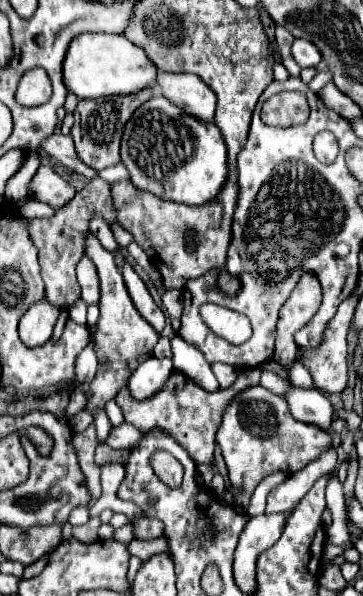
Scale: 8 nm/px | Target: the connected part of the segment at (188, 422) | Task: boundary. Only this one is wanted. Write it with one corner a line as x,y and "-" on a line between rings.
261,368
255,370
241,370
235,384
229,386
227,390
217,390
217,392
205,392
203,388
199,388
193,380
189,380
185,374
181,372
173,372
169,376
169,380
165,382
165,388
159,390
153,398
149,400
135,400
129,398
129,390
123,388
117,394
117,404
123,412
123,418
127,424
133,424
137,430
141,432
149,432
153,428
161,428
163,432
171,434
177,442
181,442
187,452
191,454
191,458
197,464
213,464
213,450
215,450
215,434
221,426
221,418
225,408
229,406
229,402
245,388
257,386
259,384
259,376
261,376

